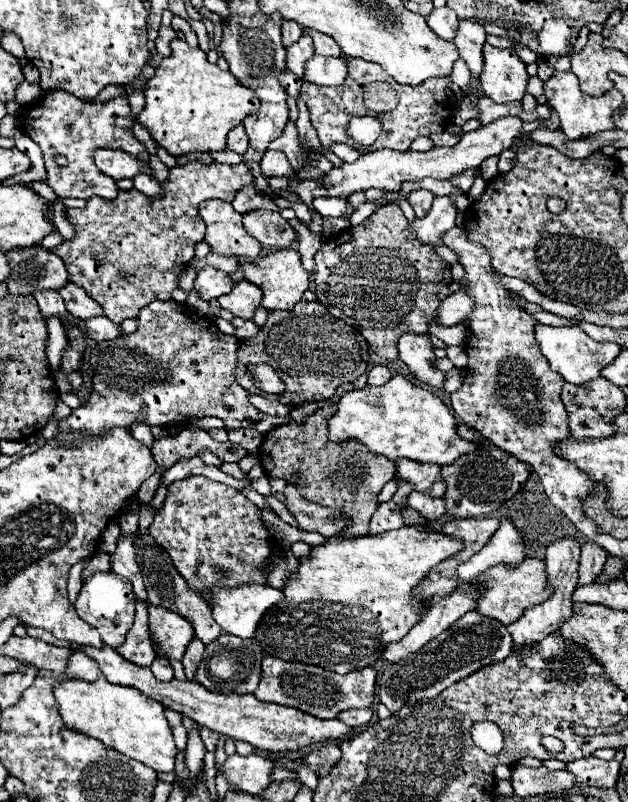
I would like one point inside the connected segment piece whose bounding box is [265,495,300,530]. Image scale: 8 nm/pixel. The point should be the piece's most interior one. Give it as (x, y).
(279, 508)

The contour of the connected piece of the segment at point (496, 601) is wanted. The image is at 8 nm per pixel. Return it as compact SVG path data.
M525 558L517 568L505 568L505 566L489 568L485 574L477 578L477 582L485 586L485 596L479 600L477 610L483 616L503 622L505 626L509 626L513 620L519 620L525 608L537 606L553 594L553 586L549 584L547 572L545 572L545 562L539 558Z

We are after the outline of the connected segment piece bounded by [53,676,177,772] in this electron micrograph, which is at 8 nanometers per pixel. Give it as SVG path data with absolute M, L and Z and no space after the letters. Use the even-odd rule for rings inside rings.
M103 676L91 684L83 680L67 680L57 684L53 692L61 718L69 728L101 740L105 746L147 764L155 772L173 772L177 746L171 726L165 720L165 708L161 702L137 692L137 688L111 684Z

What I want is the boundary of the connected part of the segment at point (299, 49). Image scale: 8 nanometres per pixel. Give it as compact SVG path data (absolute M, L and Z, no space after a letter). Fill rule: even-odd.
M301 36L301 40L297 40L293 46L287 48L287 68L295 72L299 78L303 78L305 64L313 56L315 56L313 40L309 36Z

